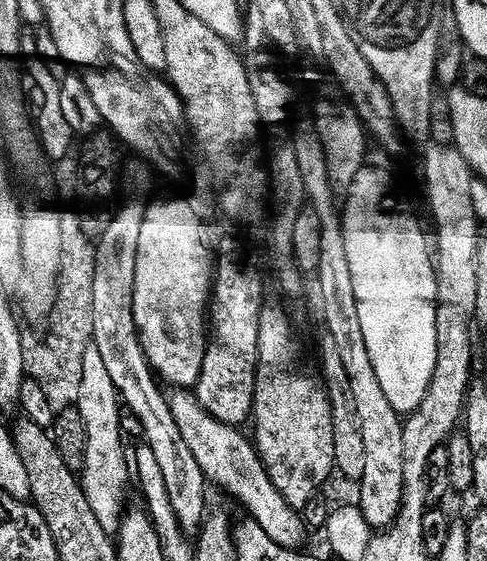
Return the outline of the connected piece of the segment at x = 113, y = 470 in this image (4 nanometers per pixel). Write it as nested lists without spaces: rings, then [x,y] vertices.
[[[93,342],[84,350],[82,357],[82,377],[75,406],[86,426],[85,458],[80,471],[82,490],[89,506],[96,513],[100,526],[107,532],[112,532],[121,521],[122,486],[126,482],[128,460],[127,457],[126,460],[124,458],[120,438],[120,399],[112,378],[105,369],[104,360]]]

